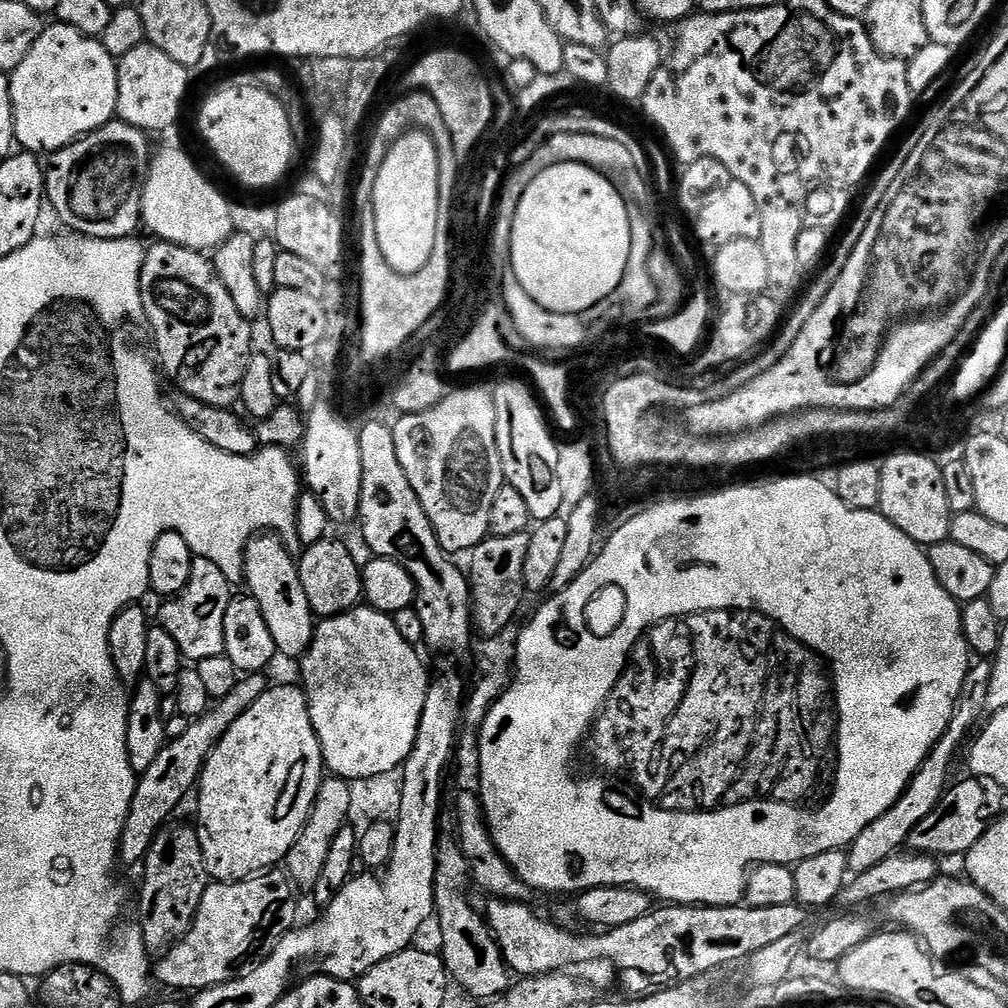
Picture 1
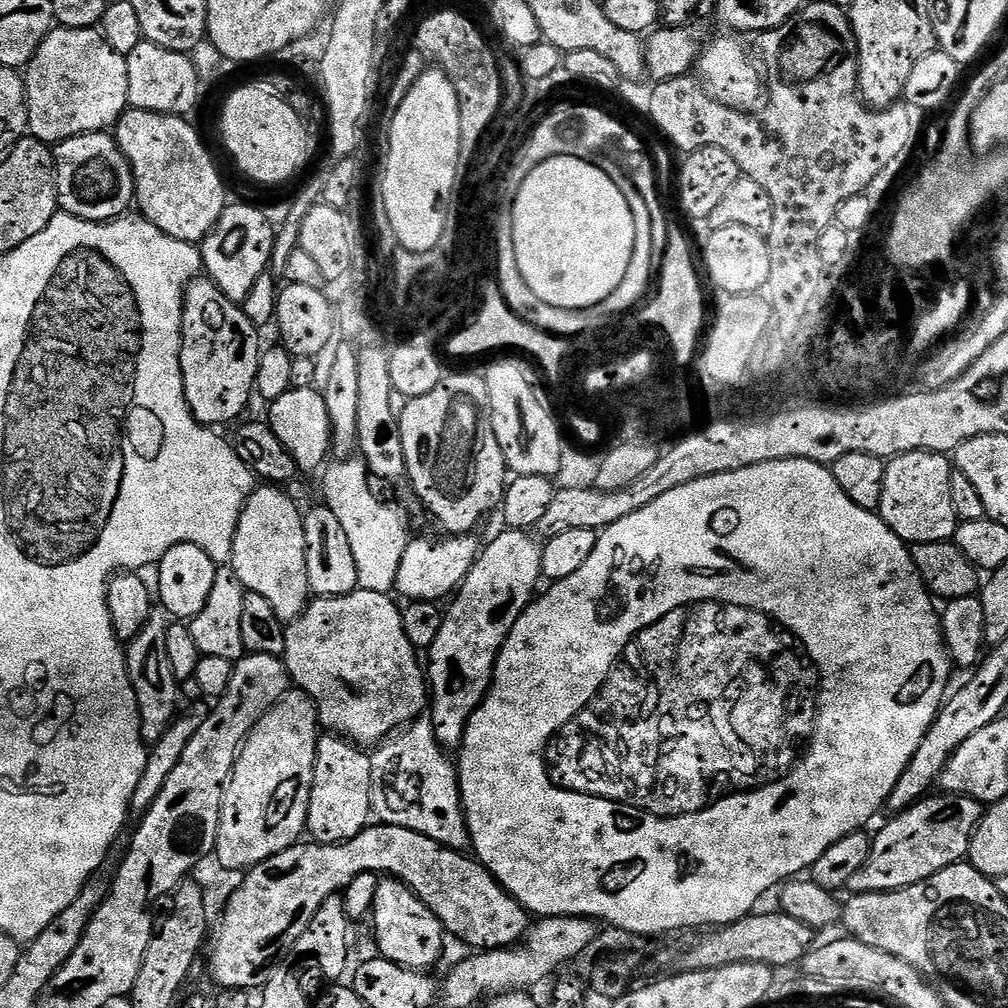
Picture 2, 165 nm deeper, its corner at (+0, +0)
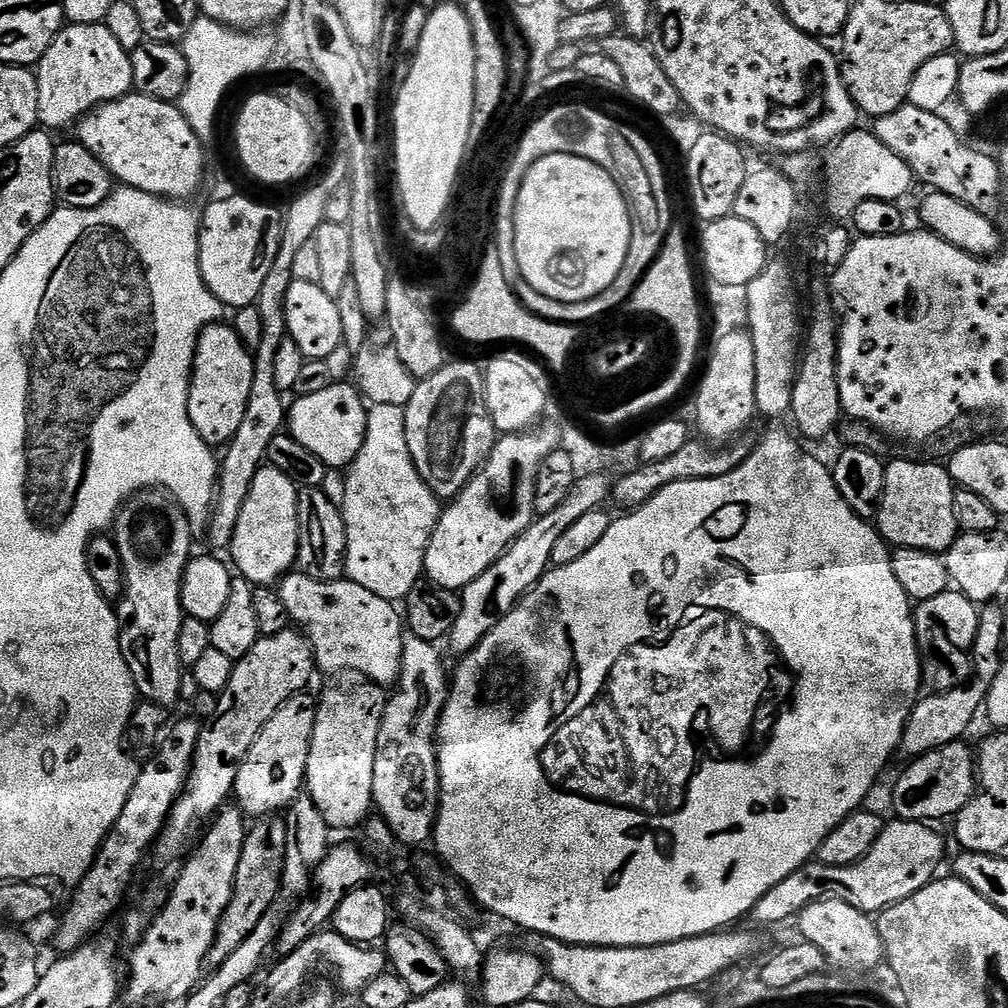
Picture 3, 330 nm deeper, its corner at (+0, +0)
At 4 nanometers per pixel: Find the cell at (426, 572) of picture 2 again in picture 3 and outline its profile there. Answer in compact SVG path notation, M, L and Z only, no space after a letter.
M537 426L519 434L504 434L467 484L441 511L434 534L426 546L424 576L431 583L459 593L478 574L486 574L498 558L536 519L534 486L546 454L561 447L562 432L556 426Z

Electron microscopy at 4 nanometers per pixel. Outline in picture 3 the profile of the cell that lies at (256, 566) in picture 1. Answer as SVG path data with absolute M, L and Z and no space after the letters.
M262 466L258 474L254 474L250 494L246 494L246 502L242 502L242 514L238 514L238 526L234 526L230 549L235 571L253 586L275 585L297 567L296 555L300 549L298 501L297 481L282 470Z

